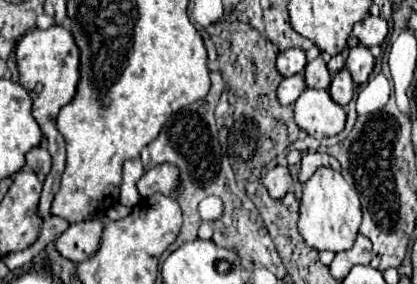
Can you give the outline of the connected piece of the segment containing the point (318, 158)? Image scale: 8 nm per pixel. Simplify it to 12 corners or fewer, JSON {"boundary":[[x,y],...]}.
{"boundary":[[328,153],[302,157],[300,183],[306,183],[318,167],[340,171],[340,163]]}

